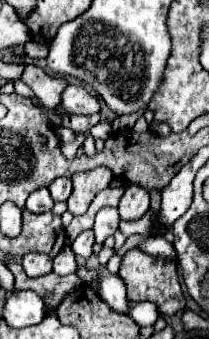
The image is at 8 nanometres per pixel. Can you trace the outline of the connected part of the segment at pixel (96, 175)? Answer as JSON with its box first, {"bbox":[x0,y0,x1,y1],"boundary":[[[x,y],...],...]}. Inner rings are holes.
{"bbox":[67,167,113,215],"boundary":[[[95,167],[91,171],[75,173],[75,177],[71,179],[73,179],[73,193],[67,201],[69,213],[81,215],[87,211],[91,199],[109,185],[109,181],[113,179],[113,173],[107,167]]]}

